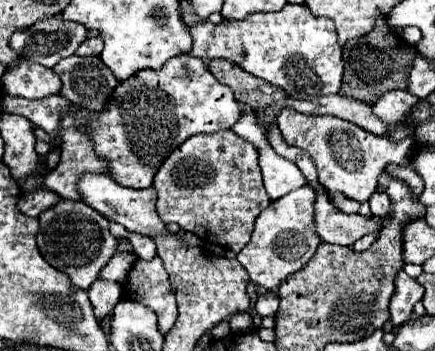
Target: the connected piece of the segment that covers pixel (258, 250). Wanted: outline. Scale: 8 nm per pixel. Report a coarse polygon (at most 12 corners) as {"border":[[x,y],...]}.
{"border":[[314,189],[270,201],[236,255],[274,291],[322,243]]}

